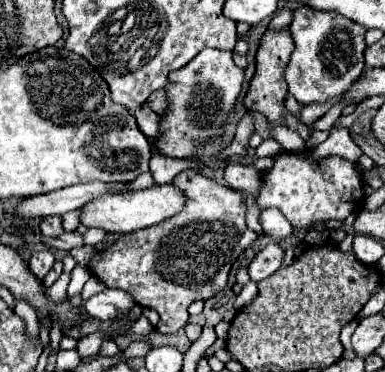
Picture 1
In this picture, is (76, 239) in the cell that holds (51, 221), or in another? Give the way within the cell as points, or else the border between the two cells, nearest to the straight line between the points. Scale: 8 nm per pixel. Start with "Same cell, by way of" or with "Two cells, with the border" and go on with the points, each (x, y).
Two cells, with the border (41, 235), (50, 238), (58, 238), (58, 236), (61, 236), (65, 231)

